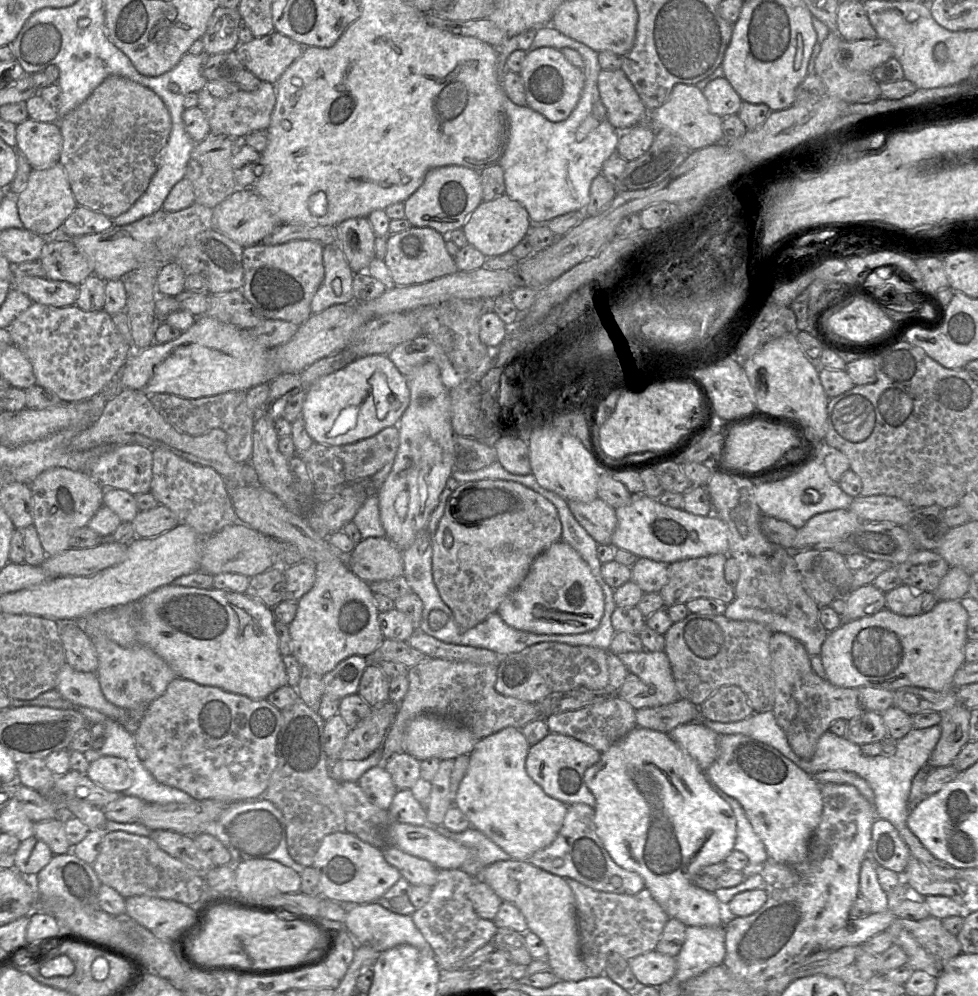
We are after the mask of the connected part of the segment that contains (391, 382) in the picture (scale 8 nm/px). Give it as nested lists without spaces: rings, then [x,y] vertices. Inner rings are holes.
[[[369,355],[318,379],[305,390],[301,417],[314,443],[341,446],[397,426],[410,402],[406,378],[387,355]]]

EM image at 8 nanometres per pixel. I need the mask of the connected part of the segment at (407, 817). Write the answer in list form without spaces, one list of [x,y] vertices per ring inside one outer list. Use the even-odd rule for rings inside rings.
[[[398,789],[388,811],[393,821],[415,826],[428,824],[426,809],[415,799],[411,789]]]

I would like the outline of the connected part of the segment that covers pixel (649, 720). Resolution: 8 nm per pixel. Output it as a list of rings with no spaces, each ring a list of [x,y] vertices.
[[[687,699],[659,706],[644,707],[635,711],[637,726],[669,733],[678,725],[700,722],[700,709]]]

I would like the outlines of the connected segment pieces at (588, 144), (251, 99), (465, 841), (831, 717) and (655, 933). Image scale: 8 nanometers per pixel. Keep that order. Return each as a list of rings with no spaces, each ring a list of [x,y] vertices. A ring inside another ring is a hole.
[[[552,26],[539,27],[535,30],[530,50],[541,47],[576,50],[584,61],[582,70],[585,84],[576,107],[567,119],[560,122],[547,120],[527,105],[518,106],[504,94],[503,108],[508,119],[509,133],[507,144],[498,164],[504,171],[505,194],[526,209],[532,223],[546,223],[572,211],[584,211],[589,203],[591,183],[601,172],[604,162],[616,152],[621,133],[609,122],[606,108],[600,98],[597,81],[602,68],[598,63],[598,52],[562,34]]]
[[[261,82],[255,91],[246,92],[239,89],[226,98],[213,97],[206,89],[198,92],[197,107],[205,114],[210,132],[236,140],[242,140],[254,131],[266,131],[270,124],[274,106],[275,86],[268,82]]]
[[[443,824],[433,827],[443,836],[460,843],[471,851],[471,858],[460,869],[464,869],[474,878],[485,866],[511,859],[509,854],[475,828],[453,832]]]
[[[774,632],[769,646],[775,681],[772,711],[792,750],[801,758],[811,759],[819,738],[834,720],[844,718],[849,721],[864,711],[858,699],[858,689],[838,687],[816,675],[805,647],[787,634]]]
[[[571,878],[565,879],[575,898],[580,953],[588,977],[605,973],[610,953],[617,952],[626,959],[632,959],[656,949],[670,917],[648,889],[644,888],[634,895],[616,894],[594,890]]]

